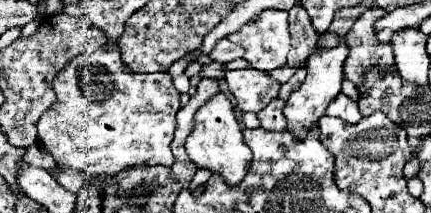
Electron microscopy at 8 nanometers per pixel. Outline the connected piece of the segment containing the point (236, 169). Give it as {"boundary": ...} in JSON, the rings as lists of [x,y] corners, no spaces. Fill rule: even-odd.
{"boundary":[[[219,93],[215,95],[215,99],[209,99],[195,115],[195,129],[193,133],[187,137],[187,143],[185,143],[185,149],[187,149],[187,155],[189,159],[199,167],[199,169],[209,169],[211,173],[219,173],[223,177],[223,181],[231,187],[237,187],[245,175],[247,175],[247,169],[251,165],[251,159],[253,159],[253,153],[251,149],[247,147],[247,143],[243,141],[243,135],[241,135],[241,127],[235,119],[235,113],[233,113],[233,107],[229,103],[229,99]]]}

